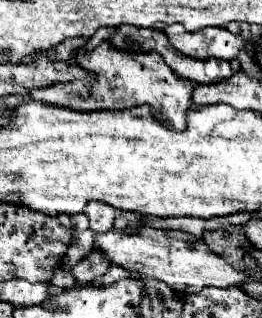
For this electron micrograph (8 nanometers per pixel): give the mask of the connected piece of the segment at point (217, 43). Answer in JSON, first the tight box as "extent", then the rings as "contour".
{"extent":[164,25,246,59],"contour":[[[168,25],[164,29],[170,43],[188,57],[194,59],[236,59],[240,51],[246,49],[246,41],[242,35],[230,33],[226,27],[204,27],[200,31],[186,31],[182,25]]]}

